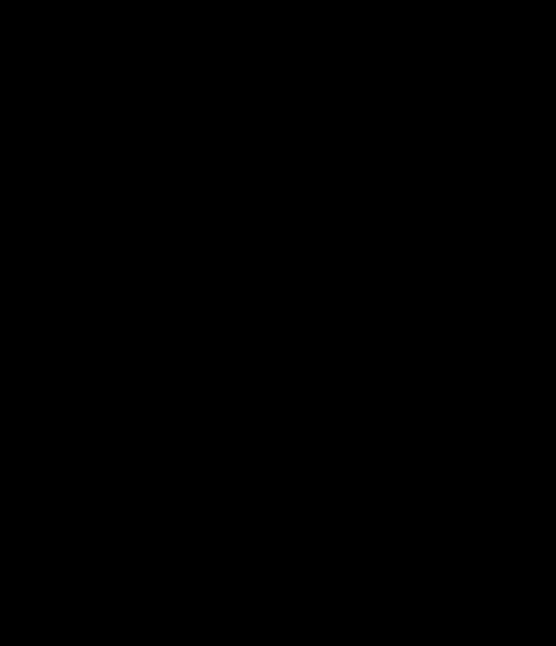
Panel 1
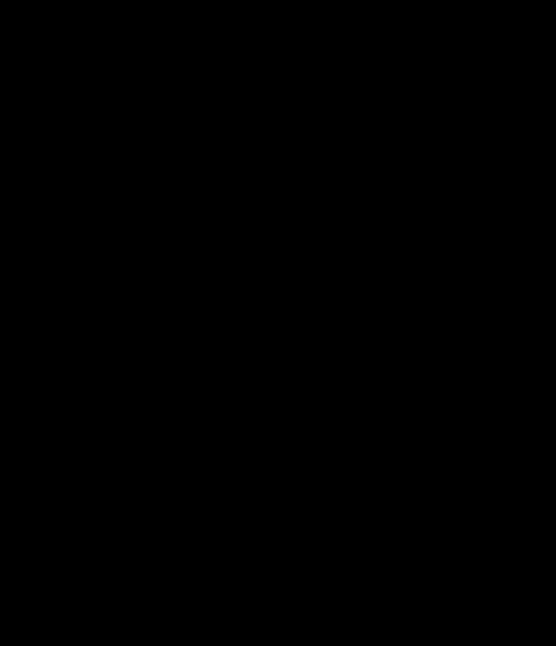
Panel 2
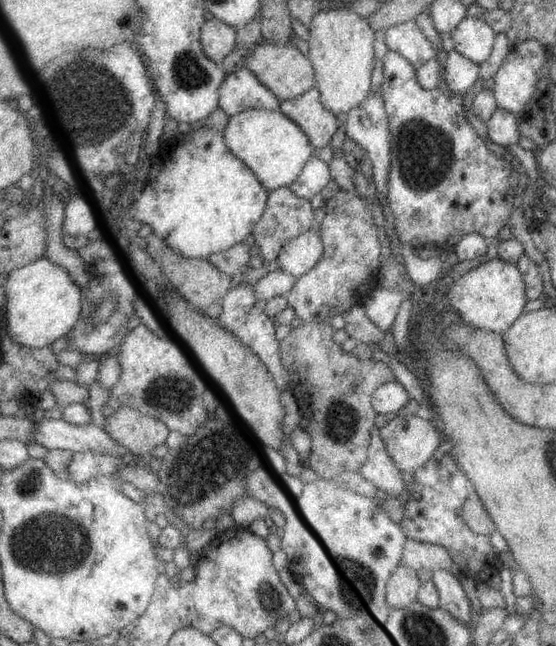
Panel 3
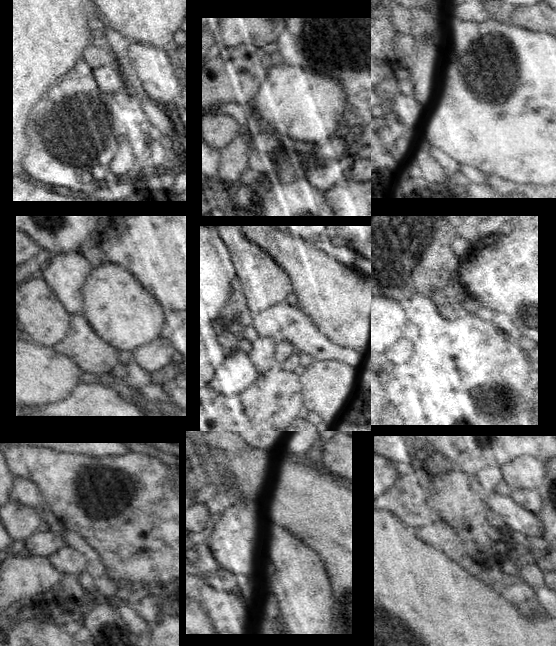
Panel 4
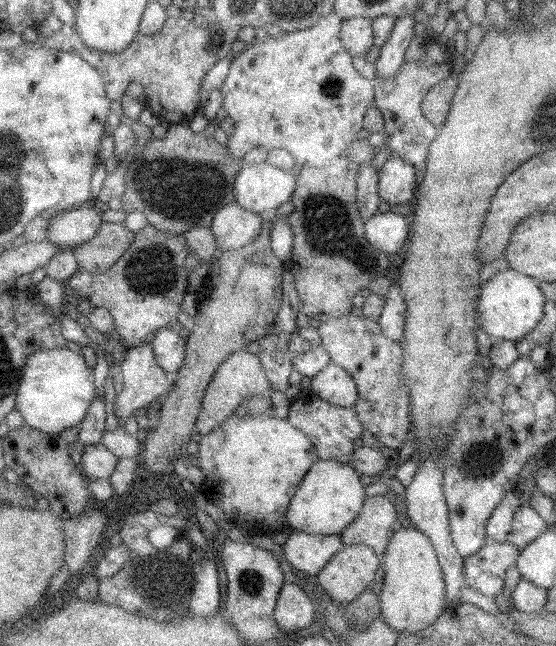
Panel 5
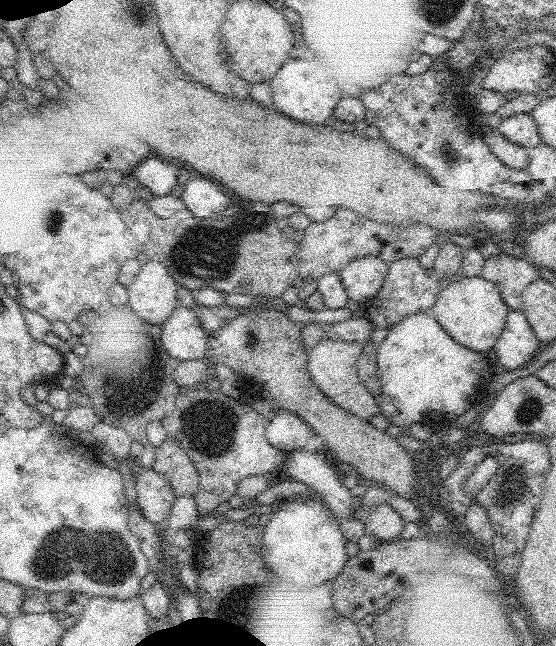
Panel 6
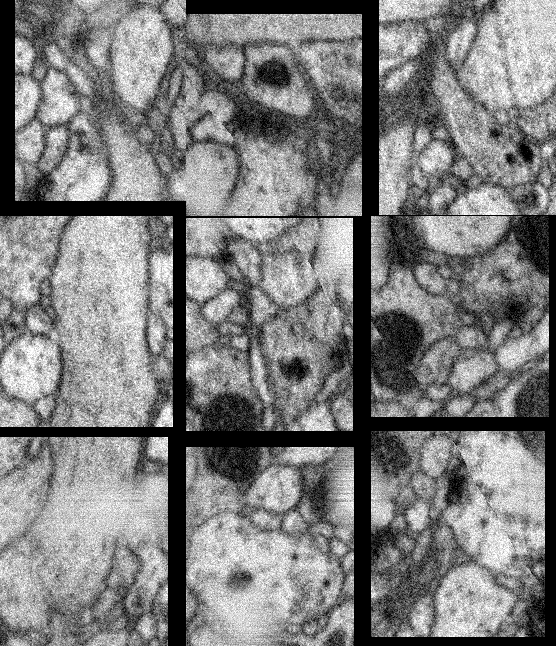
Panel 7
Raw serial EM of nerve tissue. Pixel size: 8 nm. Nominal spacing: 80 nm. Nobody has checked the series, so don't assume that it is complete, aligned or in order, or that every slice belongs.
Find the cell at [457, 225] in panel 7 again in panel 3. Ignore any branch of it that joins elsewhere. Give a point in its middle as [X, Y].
[43, 305]

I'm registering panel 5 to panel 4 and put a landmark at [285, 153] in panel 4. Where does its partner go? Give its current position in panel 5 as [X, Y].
[99, 392]

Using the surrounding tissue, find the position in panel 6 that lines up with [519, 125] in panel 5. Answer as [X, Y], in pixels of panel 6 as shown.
[132, 45]

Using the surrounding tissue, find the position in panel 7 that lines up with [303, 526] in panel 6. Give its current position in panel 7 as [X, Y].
[456, 222]

